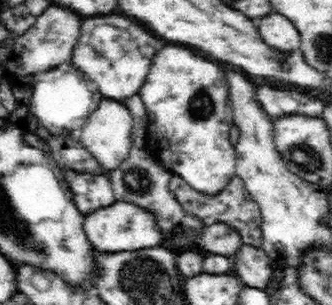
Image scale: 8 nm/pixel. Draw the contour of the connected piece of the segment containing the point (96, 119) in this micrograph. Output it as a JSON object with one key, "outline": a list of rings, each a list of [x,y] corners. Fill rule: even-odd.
{"outline":[[[104,97],[98,109],[80,129],[80,137],[82,137],[80,143],[82,143],[82,148],[86,148],[98,160],[103,169],[116,169],[130,153],[132,129],[134,129],[134,120],[130,109],[116,99]]]}

